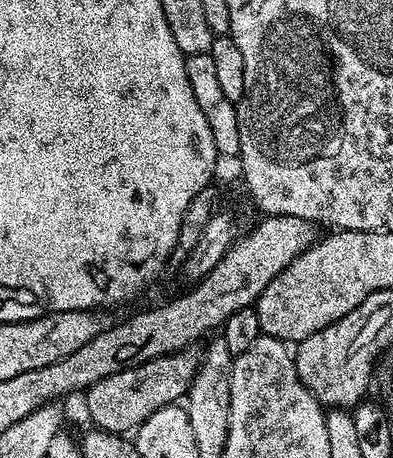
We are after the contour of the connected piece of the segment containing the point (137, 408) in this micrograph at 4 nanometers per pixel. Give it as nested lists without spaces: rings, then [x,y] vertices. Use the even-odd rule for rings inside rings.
[[[190,350],[174,352],[171,356],[161,356],[135,368],[120,370],[120,374],[100,378],[100,382],[84,392],[86,412],[94,423],[91,425],[104,432],[130,434],[141,428],[156,410],[178,404],[190,391],[190,383],[194,381],[194,374],[200,363],[199,357],[194,357],[192,353]]]

